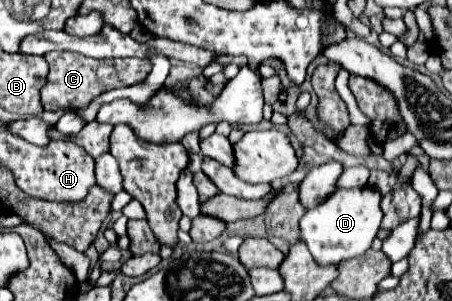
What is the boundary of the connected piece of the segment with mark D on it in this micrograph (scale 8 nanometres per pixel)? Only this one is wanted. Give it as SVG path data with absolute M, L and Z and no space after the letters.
M338 188L332 196L328 196L316 208L310 208L304 218L300 220L302 240L308 244L308 250L318 260L318 264L340 264L342 260L362 256L372 246L376 232L380 230L382 222L382 208L380 208L382 194L372 188Z

